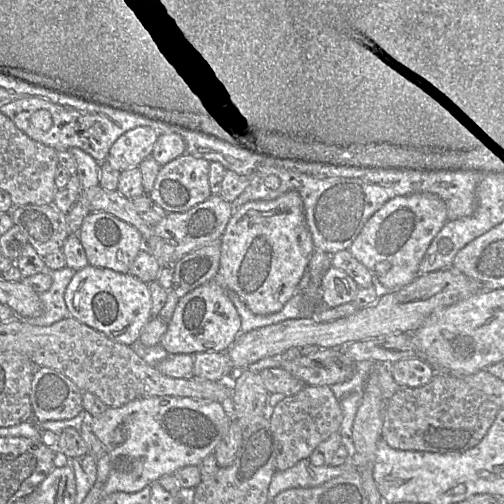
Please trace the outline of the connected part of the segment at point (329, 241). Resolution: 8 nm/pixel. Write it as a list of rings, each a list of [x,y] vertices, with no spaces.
[[[178,125],[175,126],[176,132],[171,133],[179,134],[184,139],[186,154],[204,158],[210,162],[221,163],[226,170],[234,171],[238,175],[246,176],[250,179],[247,187],[232,203],[232,207],[235,210],[250,201],[273,200],[291,190],[299,192],[303,201],[306,224],[311,233],[314,247],[316,250],[323,251],[328,255],[348,250],[373,214],[381,209],[386,202],[398,196],[408,196],[416,193],[434,194],[446,203],[449,221],[472,215],[476,208],[476,189],[485,174],[480,171],[467,169],[416,170],[366,168],[297,159],[281,159],[256,153],[200,131]]]

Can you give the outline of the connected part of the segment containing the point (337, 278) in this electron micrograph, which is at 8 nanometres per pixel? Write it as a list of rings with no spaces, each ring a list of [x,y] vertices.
[[[330,266],[321,279],[321,290],[321,305],[334,308],[352,302],[360,288],[343,270]]]

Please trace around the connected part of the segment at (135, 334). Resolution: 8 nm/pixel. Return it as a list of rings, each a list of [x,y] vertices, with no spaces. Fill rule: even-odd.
[[[90,264],[74,274],[66,288],[64,300],[72,318],[125,345],[137,341],[151,319],[149,284],[129,273]]]

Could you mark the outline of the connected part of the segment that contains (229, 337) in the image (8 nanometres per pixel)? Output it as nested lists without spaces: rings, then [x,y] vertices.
[[[216,279],[182,297],[159,344],[169,354],[226,352],[241,334],[241,317],[230,292]]]

